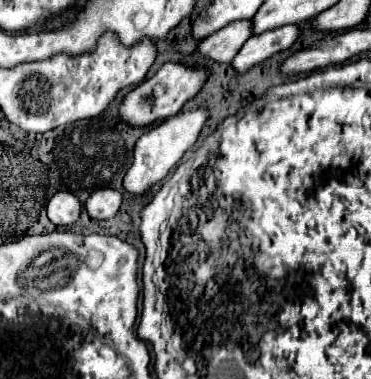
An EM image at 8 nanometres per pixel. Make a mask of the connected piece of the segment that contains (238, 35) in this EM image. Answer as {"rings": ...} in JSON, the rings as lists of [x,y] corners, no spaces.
{"rings":[[[237,20],[227,24],[227,28],[221,28],[219,32],[213,32],[199,44],[199,56],[209,58],[219,64],[231,64],[235,54],[241,50],[243,42],[251,36],[251,20]]]}

